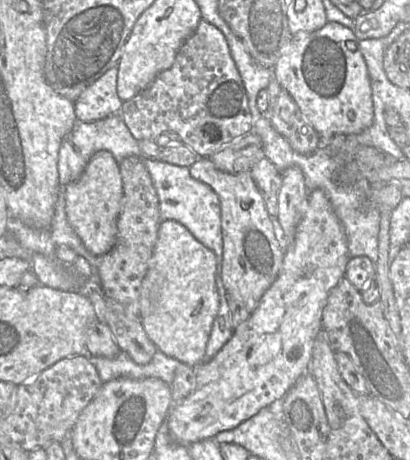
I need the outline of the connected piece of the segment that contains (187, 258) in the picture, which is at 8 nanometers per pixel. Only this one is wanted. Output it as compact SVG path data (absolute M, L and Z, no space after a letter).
M162 220L149 267L140 287L139 317L157 350L179 362L197 367L202 363L213 321L219 309L215 284L216 257L191 232L174 220Z

